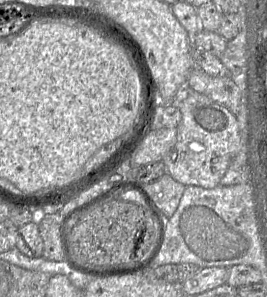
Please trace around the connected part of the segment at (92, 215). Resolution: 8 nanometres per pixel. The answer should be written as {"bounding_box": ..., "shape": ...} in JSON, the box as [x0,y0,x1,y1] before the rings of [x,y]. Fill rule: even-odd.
{"bounding_box":[66,199,159,269],"shape":[[[107,199],[74,215],[66,224],[69,253],[73,261],[93,269],[132,267],[153,250],[159,226],[148,207],[129,200]]]}

